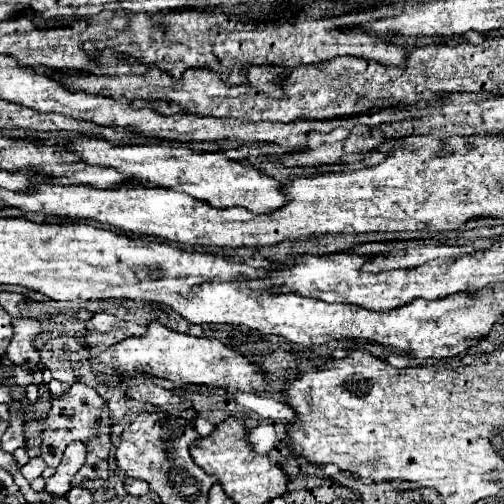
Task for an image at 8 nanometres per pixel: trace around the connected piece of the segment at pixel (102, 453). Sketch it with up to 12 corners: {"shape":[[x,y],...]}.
{"shape":[[84,383],[51,400],[41,434],[47,466],[67,444],[87,446],[73,486],[109,476],[111,414]]}

